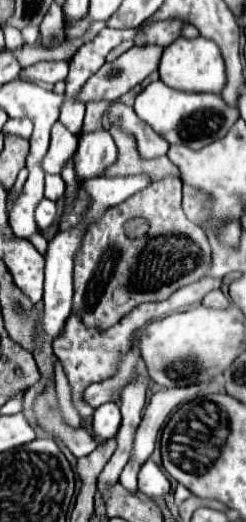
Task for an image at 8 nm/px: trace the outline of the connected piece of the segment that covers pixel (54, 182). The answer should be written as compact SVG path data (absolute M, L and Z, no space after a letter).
M47 175L45 177L45 197L49 197L51 201L59 201L65 193L65 181L61 179L61 175Z

